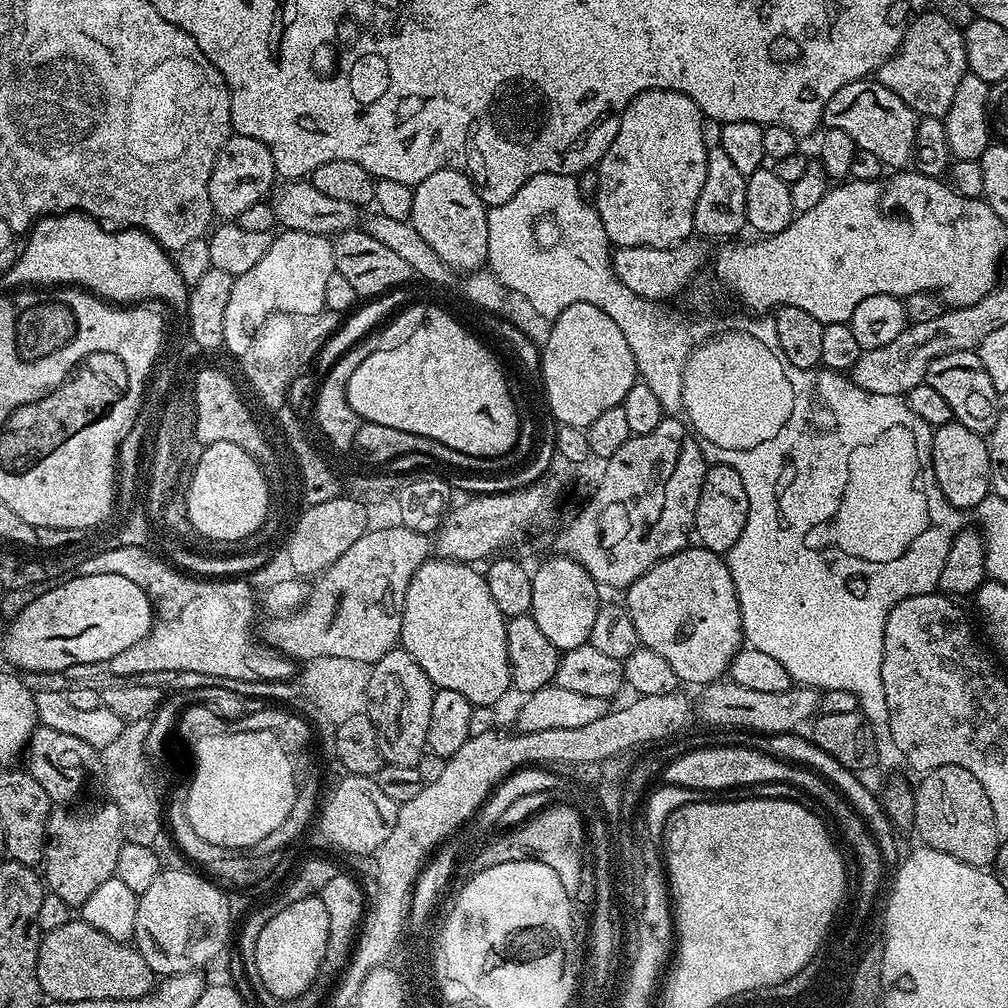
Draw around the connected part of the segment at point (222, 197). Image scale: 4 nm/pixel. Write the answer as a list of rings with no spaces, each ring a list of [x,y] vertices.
[[[233,134],[222,146],[214,162],[214,170],[210,170],[212,211],[220,218],[235,218],[242,214],[242,210],[261,203],[273,191],[277,180],[274,158],[267,146],[258,142],[258,138]]]

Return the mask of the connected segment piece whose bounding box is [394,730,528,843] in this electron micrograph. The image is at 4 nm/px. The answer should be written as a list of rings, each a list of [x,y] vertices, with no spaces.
[[[500,731],[469,736],[462,750],[445,759],[447,771],[435,787],[428,788],[427,791],[421,788],[414,798],[397,807],[394,828],[400,828],[400,824],[404,824],[404,828],[408,828],[404,836],[420,836],[420,840],[432,840],[433,843],[446,833],[451,825],[460,821],[463,812],[470,812],[476,806],[478,796],[482,796],[501,773],[510,772],[509,768],[515,764],[524,764],[524,758],[528,756],[528,732]]]

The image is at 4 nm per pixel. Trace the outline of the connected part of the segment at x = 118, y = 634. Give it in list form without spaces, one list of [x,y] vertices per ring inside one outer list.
[[[72,574],[71,576],[69,580],[63,581],[61,579],[54,587],[46,589],[44,594],[34,598],[22,611],[11,617],[10,622],[12,622],[12,625],[9,626],[8,633],[4,636],[4,652],[8,655],[9,662],[13,664],[9,664],[13,669],[19,670],[24,674],[31,672],[55,672],[63,674],[70,666],[78,666],[79,664],[104,664],[114,658],[116,654],[121,654],[122,650],[126,650],[128,646],[135,646],[136,642],[147,638],[148,631],[151,630],[153,624],[154,615],[152,603],[146,593],[143,592],[141,586],[138,586],[135,582],[130,582],[130,579],[119,574],[86,574],[85,576]]]

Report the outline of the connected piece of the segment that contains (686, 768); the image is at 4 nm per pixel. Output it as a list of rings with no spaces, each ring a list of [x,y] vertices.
[[[727,747],[696,748],[693,752],[681,751],[664,768],[662,773],[663,783],[677,784],[683,788],[698,788],[714,793],[719,793],[720,788],[730,790],[734,785],[743,784],[786,784],[801,793],[809,792],[836,819],[836,824],[840,827],[845,842],[852,847],[852,852],[856,855],[856,863],[854,864],[859,871],[860,892],[867,892],[868,902],[875,901],[878,894],[872,888],[875,888],[878,892],[881,891],[881,887],[876,884],[876,880],[879,880],[882,884],[885,883],[886,865],[880,856],[874,838],[868,832],[867,824],[854,811],[846,797],[828,780],[824,779],[819,772],[811,771],[807,767],[797,766],[791,762],[777,760],[775,756],[768,756],[764,752],[755,752],[752,748]]]

